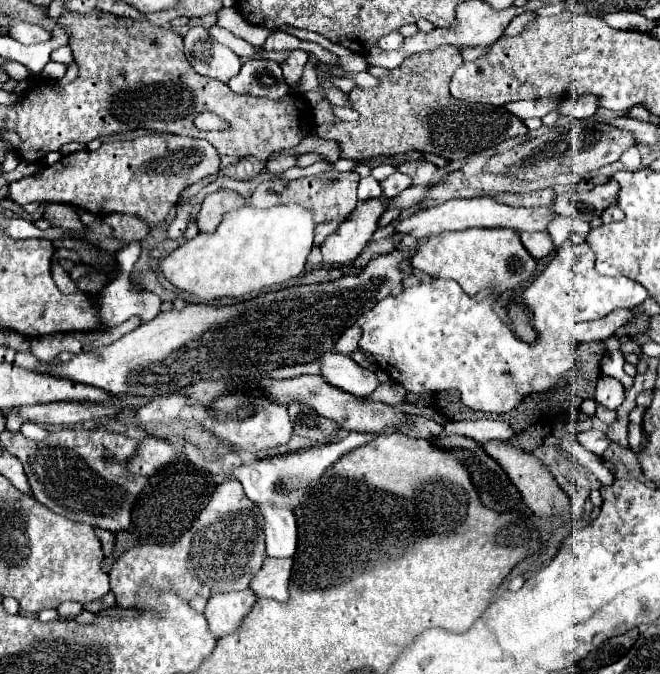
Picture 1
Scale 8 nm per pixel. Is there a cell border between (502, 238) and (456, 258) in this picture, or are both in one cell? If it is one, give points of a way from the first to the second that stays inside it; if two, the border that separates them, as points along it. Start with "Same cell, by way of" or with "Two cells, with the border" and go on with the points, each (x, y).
Same cell, by way of (478, 237)

